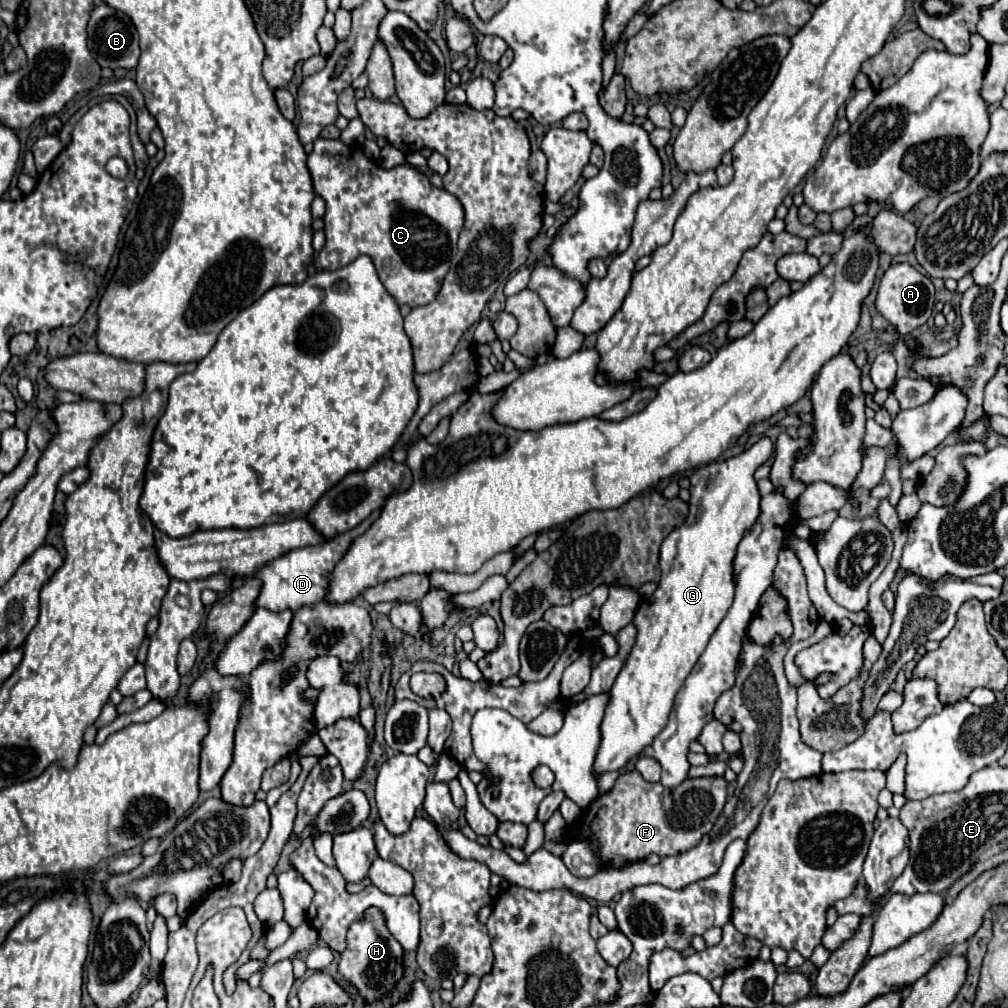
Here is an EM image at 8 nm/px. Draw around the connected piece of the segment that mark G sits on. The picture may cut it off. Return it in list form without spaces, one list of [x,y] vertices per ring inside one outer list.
[[[763,436],[739,456],[733,456],[725,462],[705,464],[691,474],[689,516],[661,544],[659,588],[651,598],[643,598],[639,604],[639,610],[633,618],[633,624],[637,626],[637,642],[609,692],[609,708],[605,710],[605,718],[601,724],[601,748],[593,766],[595,774],[623,768],[631,756],[637,756],[645,746],[653,742],[653,736],[661,732],[661,728],[665,728],[665,720],[673,708],[677,690],[693,670],[709,638],[713,636],[719,622],[725,618],[725,612],[733,604],[733,562],[737,546],[753,530],[761,514],[761,494],[753,474],[773,456],[773,452],[773,440]]]

